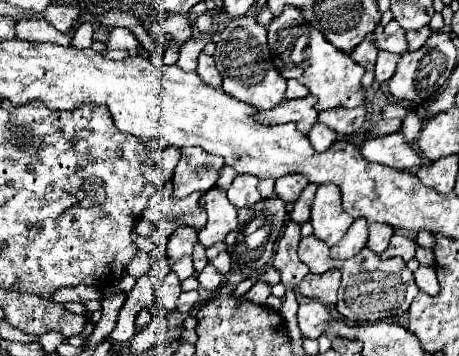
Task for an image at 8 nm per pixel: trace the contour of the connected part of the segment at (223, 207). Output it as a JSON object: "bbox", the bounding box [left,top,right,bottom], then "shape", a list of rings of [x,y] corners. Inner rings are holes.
{"bbox":[199,187,237,247],"shape":[[[219,187],[209,189],[209,193],[203,193],[199,205],[209,215],[207,225],[199,231],[199,241],[203,247],[211,247],[217,241],[225,241],[227,233],[237,229],[237,207],[229,203],[225,191],[221,191]]]}

